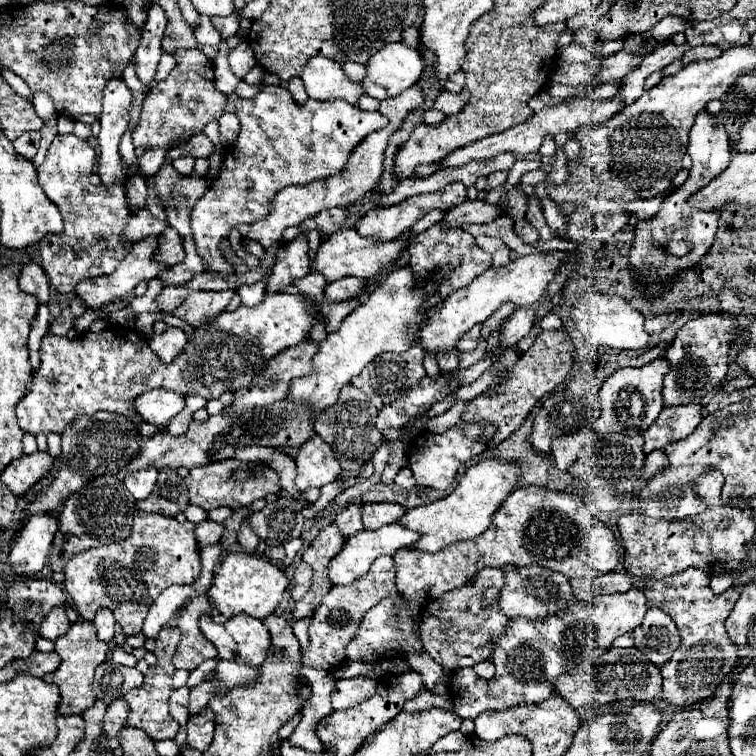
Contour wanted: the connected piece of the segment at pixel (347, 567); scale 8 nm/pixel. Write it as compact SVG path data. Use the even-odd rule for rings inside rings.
M387 524L387 526L381 526L381 528L377 528L377 530L361 530L359 534L355 534L353 538L349 538L349 540L345 542L345 546L339 550L339 554L329 562L329 566L327 566L327 576L329 576L331 586L349 584L349 582L353 582L355 578L361 578L361 576L371 568L371 564L373 564L379 556L383 556L383 554L393 556L399 548L405 548L405 546L413 544L417 538L419 538L417 532L407 530L407 528L403 528L403 526L397 526L397 524Z

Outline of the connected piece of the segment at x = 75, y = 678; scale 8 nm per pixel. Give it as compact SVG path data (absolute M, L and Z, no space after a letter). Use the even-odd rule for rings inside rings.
M79 620L77 624L71 624L67 634L63 634L61 638L55 640L55 652L61 656L61 666L43 678L47 682L57 684L61 690L61 702L59 702L57 714L77 714L77 712L81 714L95 702L93 674L95 674L95 668L107 660L109 644L97 640L95 626L91 622Z

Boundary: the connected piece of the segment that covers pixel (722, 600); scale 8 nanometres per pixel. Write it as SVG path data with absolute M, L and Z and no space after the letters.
M689 568L681 574L671 574L669 578L645 578L643 592L649 606L657 606L667 612L681 634L681 646L673 652L671 660L661 666L661 698L671 706L689 706L711 698L713 690L739 664L737 646L733 646L725 630L725 620L739 598L739 588L733 586L723 594L713 594L709 588L709 574L697 568Z

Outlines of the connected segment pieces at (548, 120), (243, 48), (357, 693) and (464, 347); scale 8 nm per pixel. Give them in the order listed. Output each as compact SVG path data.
M619 96L615 98L607 98L607 100L593 100L593 98L581 98L581 100L575 100L571 104L559 104L559 106L553 106L553 108L543 108L541 112L533 114L531 122L525 122L521 126L513 126L501 134L493 134L489 138L483 138L483 140L477 140L473 144L467 144L463 148L457 148L453 150L443 166L445 168L453 168L453 166L461 166L461 164L467 164L469 160L475 160L475 158L491 158L491 156L497 156L501 152L517 152L517 154L531 154L531 152L537 152L541 142L547 138L547 136L557 136L559 132L577 132L577 128L581 126L593 126L593 124L601 124L605 120L609 120L613 114L621 112L623 104L619 100Z
M243 40L237 48L229 50L227 54L227 60L229 60L229 66L231 70L235 72L237 78L243 80L243 76L251 70L251 66L255 64L255 56L253 56L253 50L249 48L249 44Z
M341 678L335 684L335 690L331 692L333 710L347 710L353 708L365 700L369 700L375 694L375 682L367 678Z
M481 324L473 326L473 330L469 330L469 334L465 334L465 336L461 338L461 342L457 344L457 350L459 350L459 352L469 352L469 350L473 350L473 348L477 346L477 342L479 342L479 332L481 332Z

